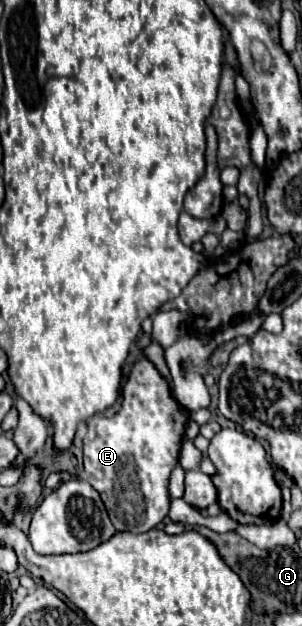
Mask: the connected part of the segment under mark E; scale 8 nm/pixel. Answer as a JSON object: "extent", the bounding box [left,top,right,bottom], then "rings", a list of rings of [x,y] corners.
{"extent":[84,359,184,533],"rings":[[[146,359],[136,361],[122,387],[122,407],[114,417],[92,417],[84,437],[86,481],[100,493],[118,533],[146,533],[168,515],[168,477],[178,465],[184,435],[184,409],[172,399],[168,383]]]}

